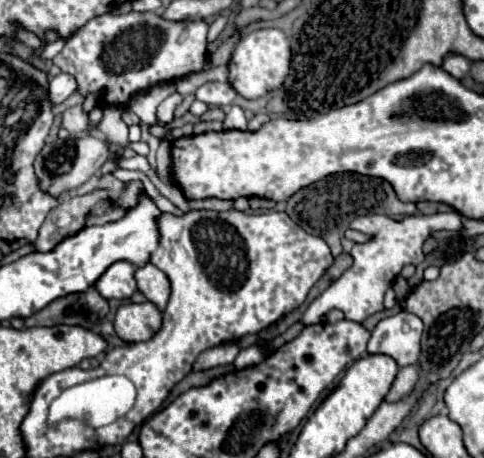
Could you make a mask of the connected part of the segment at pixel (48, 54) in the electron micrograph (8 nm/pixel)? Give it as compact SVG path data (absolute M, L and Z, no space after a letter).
M67 36L67 38L57 38L55 42L45 44L45 46L43 46L43 52L41 52L41 58L55 58L55 56L63 50L63 46L65 46L65 42L67 42L69 38L71 38L71 36Z

